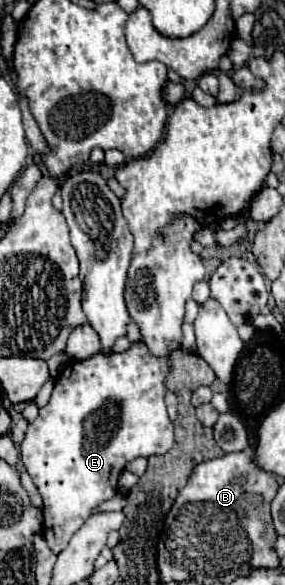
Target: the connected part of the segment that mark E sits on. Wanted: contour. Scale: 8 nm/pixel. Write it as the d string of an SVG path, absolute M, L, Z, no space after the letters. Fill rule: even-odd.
M136 341L136 343L132 343L132 345L130 345L126 351L122 351L122 353L114 353L114 351L104 353L104 351L98 351L96 355L92 355L92 357L88 357L88 359L84 359L84 361L68 363L68 365L64 367L64 371L60 373L60 377L56 379L56 387L54 387L54 393L52 393L52 397L50 397L50 403L40 409L40 415L28 425L26 437L24 437L24 441L20 443L22 463L24 463L28 475L32 477L32 481L36 483L36 487L38 487L42 499L44 499L44 537L46 537L48 547L50 547L54 553L60 553L60 551L68 545L70 537L72 537L72 535L82 527L82 523L92 515L92 509L94 509L96 505L100 505L102 501L112 499L112 497L116 495L118 477L120 477L120 473L122 473L122 469L124 469L124 465L126 465L128 461L134 461L136 457L164 455L164 453L168 453L168 451L172 449L172 445L174 445L174 423L172 423L172 419L168 417L168 413L166 413L166 403L164 403L164 397L166 397L166 393L168 393L166 377L170 375L170 365L172 365L172 363L170 363L170 355L154 357L154 355L148 351L148 347L146 347L144 341Z

